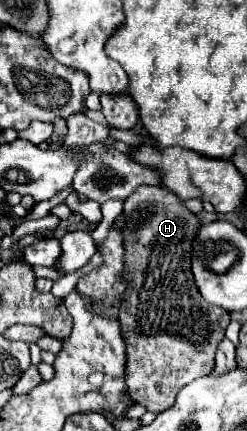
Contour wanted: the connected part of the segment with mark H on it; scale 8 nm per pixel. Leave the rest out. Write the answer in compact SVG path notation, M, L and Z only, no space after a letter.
M143 185L123 203L125 221L121 225L125 241L125 263L123 281L127 281L127 293L119 307L119 325L127 345L127 395L133 403L143 405L151 413L161 413L175 403L177 393L197 377L211 373L215 365L217 345L225 337L229 325L229 313L217 305L209 305L197 291L191 275L191 243L199 231L199 219L193 215L183 201L155 185Z

